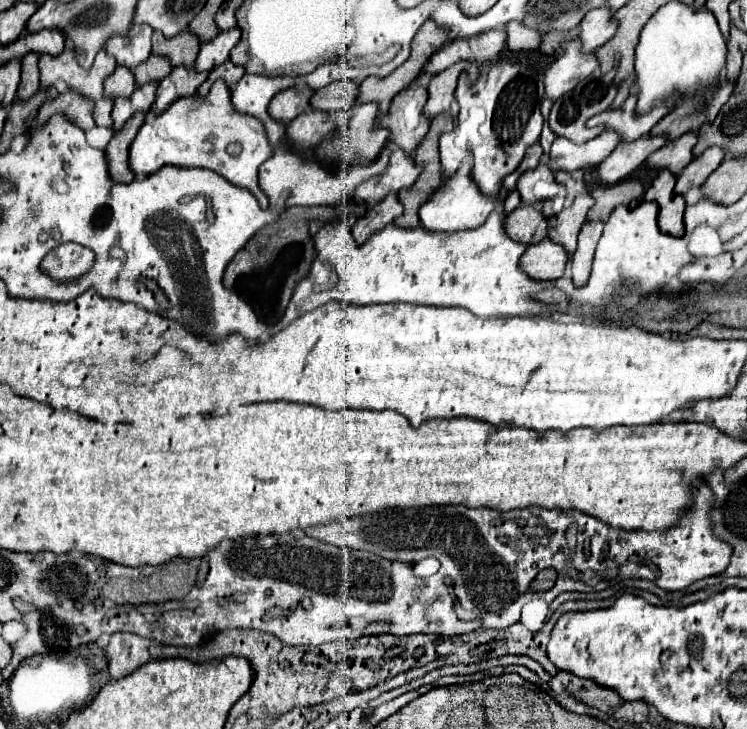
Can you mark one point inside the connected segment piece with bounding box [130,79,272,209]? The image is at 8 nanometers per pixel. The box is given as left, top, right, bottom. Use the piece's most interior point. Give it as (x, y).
(195, 131)

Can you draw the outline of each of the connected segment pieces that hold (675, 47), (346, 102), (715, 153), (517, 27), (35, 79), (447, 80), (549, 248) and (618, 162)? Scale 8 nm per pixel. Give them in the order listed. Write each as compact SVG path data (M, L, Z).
M670 1L668 5L662 5L650 21L644 25L640 33L640 43L636 47L636 91L638 91L638 113L646 113L648 109L654 107L658 101L666 101L672 97L674 89L682 93L682 97L692 97L696 95L698 89L704 89L704 99L702 103L712 97L712 91L716 89L716 81L722 75L724 77L724 65L726 65L726 41L716 25L716 17L708 13L706 7L694 9L692 5L684 5L682 1Z
M336 81L322 89L318 89L312 97L312 105L322 105L322 111L338 111L338 109L352 109L358 97L360 83L356 81Z
M708 147L702 155L694 157L692 163L678 175L676 181L676 193L684 195L692 185L702 185L724 161L726 151L720 147Z
M510 21L506 29L508 29L506 47L510 51L530 51L530 49L538 49L542 43L542 33L538 33L536 29L528 29L520 21Z
M28 53L22 57L22 83L18 87L18 99L28 99L40 89L38 59L38 53Z
M460 61L444 69L442 73L434 75L428 85L428 103L424 107L424 113L428 117L436 117L438 113L452 113L456 117L458 103L456 103L454 91L456 91L458 77L462 71L478 71L478 69L480 69L480 63L476 61Z
M550 239L534 243L520 259L520 267L532 279L558 279L564 275L564 267L570 261L566 249Z
M664 135L640 137L636 141L622 141L612 151L612 155L598 165L598 169L596 169L598 179L602 183L610 183L610 185L614 185L616 181L624 181L648 159L650 153L664 147L666 141L668 139Z

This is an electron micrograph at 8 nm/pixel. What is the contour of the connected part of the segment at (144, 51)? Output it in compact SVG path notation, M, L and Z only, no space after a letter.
M132 23L126 35L112 35L106 43L108 55L116 57L118 65L126 65L128 69L134 69L142 61L150 57L150 37L152 27L150 25L136 25Z

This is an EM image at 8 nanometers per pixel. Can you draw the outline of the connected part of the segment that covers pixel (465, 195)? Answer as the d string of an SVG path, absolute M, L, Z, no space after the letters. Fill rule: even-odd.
M462 165L452 177L444 179L444 183L420 207L418 215L420 215L422 227L428 229L428 231L448 231L448 233L480 227L484 223L484 219L488 217L488 213L492 211L492 205L494 205L496 197L484 195L476 187L478 185L472 179L472 167L470 165Z

